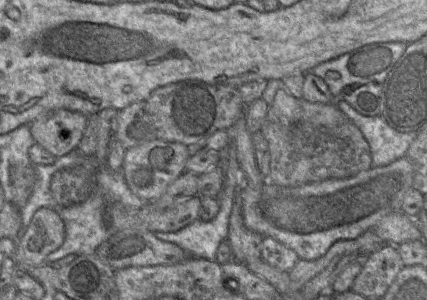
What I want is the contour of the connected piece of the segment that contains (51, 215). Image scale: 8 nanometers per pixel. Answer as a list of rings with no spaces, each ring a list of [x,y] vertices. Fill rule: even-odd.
[[[46,207],[33,215],[25,232],[17,237],[21,257],[33,265],[47,264],[46,257],[57,250],[65,239],[65,225],[60,215]]]

